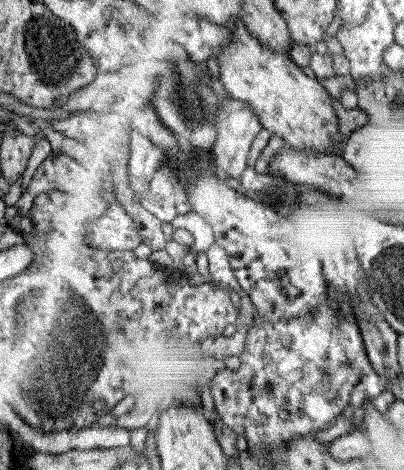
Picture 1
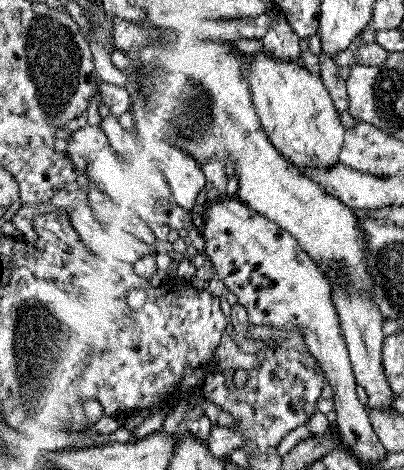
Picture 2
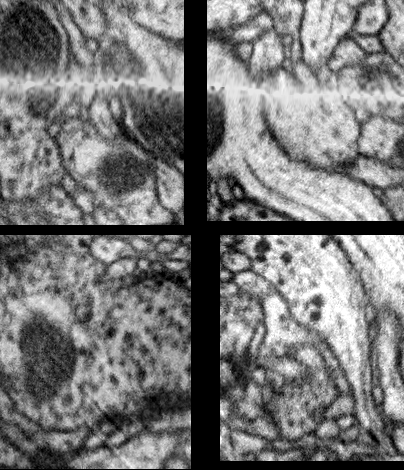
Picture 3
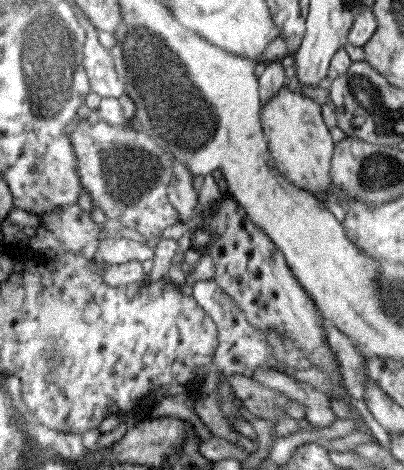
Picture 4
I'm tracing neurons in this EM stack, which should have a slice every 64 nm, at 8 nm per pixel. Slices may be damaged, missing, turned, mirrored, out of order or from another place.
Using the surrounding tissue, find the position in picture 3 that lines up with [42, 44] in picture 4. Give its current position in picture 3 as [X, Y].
[22, 46]

